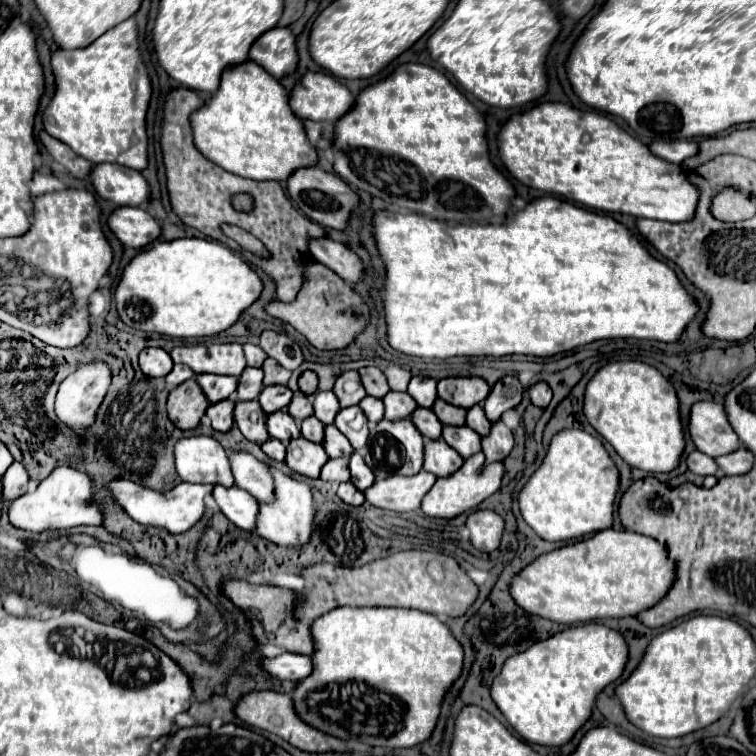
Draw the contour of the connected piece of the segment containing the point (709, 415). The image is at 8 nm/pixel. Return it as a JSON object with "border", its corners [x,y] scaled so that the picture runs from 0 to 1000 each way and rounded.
{"border":[[[925,530],[914,538],[911,573],[922,594],[938,604],[954,604],[980,591],[980,581],[970,570],[959,538],[940,530]]]}

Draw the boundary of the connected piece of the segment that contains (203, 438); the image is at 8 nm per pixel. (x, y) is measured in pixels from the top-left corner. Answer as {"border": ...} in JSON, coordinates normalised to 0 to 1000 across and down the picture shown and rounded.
{"border":[[[274,575],[245,578],[231,589],[234,626],[247,639],[279,639],[308,644],[303,599],[290,583]]]}

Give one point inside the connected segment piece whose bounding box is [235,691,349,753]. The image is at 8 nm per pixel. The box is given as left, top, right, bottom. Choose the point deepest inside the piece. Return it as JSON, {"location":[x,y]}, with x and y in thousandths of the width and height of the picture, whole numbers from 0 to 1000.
{"location":[362,942]}

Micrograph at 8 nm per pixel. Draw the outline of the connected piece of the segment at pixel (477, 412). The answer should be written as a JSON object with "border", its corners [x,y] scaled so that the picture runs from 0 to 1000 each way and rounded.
{"border":[[[628,536],[628,538],[623,538],[623,544],[618,544],[618,565],[631,570],[636,578],[647,575],[649,557],[642,554],[642,546],[639,546],[636,536]]]}

